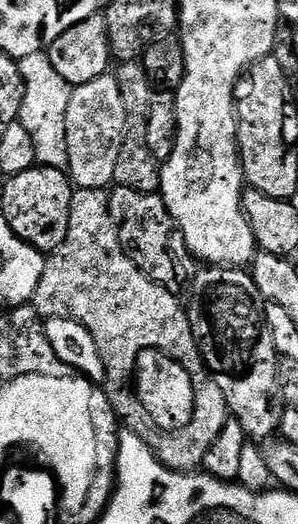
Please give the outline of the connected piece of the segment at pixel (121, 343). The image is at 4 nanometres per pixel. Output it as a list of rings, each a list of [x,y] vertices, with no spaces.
[[[74,190],[67,237],[63,237],[63,245],[46,258],[43,277],[39,277],[31,306],[38,316],[45,315],[46,320],[74,319],[91,333],[99,349],[109,407],[136,435],[149,437],[155,431],[152,421],[139,409],[136,394],[129,389],[125,391],[125,386],[130,386],[136,359],[143,350],[159,350],[177,361],[194,383],[201,444],[184,443],[181,437],[174,438],[165,455],[160,456],[161,464],[169,471],[186,473],[194,472],[204,464],[205,451],[211,449],[215,437],[219,437],[227,418],[225,398],[219,385],[211,381],[182,300],[148,279],[133,264],[131,257],[127,257],[119,241],[117,224],[111,221],[108,190]]]

